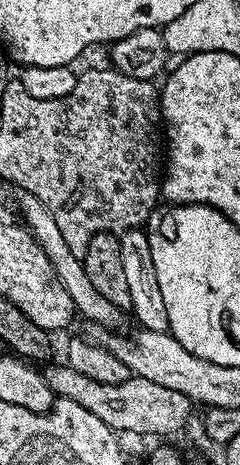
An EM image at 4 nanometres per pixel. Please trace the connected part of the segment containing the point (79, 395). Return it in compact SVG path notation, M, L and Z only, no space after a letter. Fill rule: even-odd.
M60 362L60 364L47 365L47 370L43 371L43 378L51 387L53 395L61 399L72 400L80 406L89 410L90 414L102 418L102 422L106 422L106 426L110 426L113 432L123 434L123 432L133 432L136 436L164 436L160 438L172 438L175 432L180 432L188 424L188 419L192 416L192 408L194 409L194 401L186 394L178 394L178 390L169 390L166 386L158 386L158 382L150 382L150 378L142 378L141 376L129 375L126 382L118 382L117 384L106 384L95 382L86 375L81 374L78 370Z

